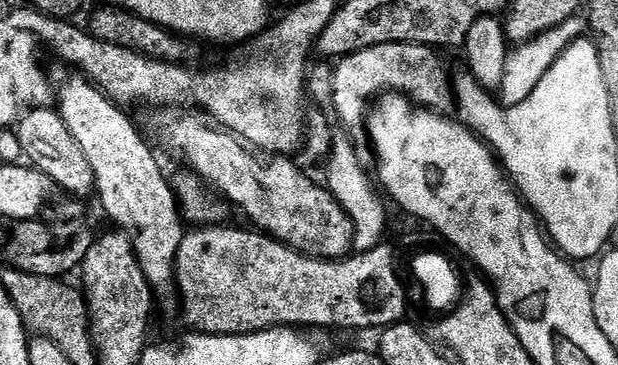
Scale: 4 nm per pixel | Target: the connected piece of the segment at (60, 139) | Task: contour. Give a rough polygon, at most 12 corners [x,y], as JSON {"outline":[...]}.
{"outline":[[54,107],[16,125],[22,156],[59,190],[95,192],[84,147]]}

